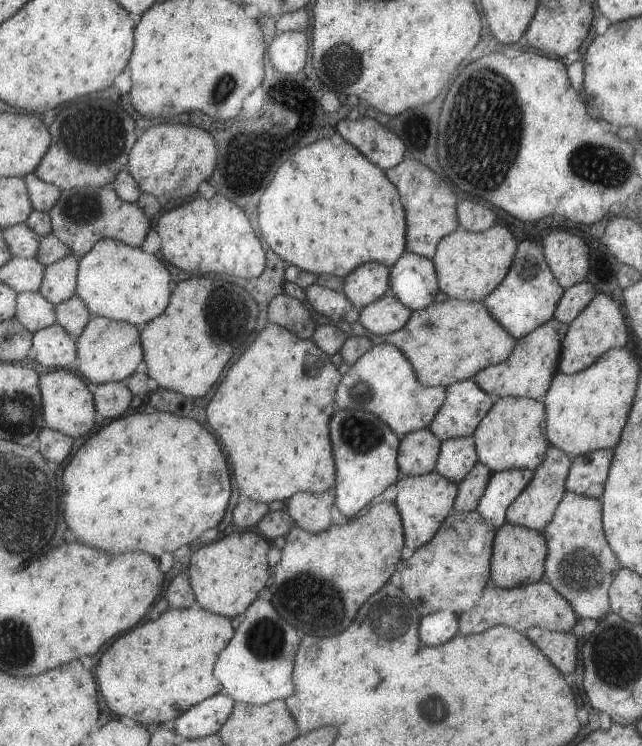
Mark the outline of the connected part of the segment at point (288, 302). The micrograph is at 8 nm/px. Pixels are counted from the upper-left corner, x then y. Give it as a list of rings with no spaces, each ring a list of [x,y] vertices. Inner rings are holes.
[[[286,292],[270,302],[270,322],[288,328],[302,339],[313,339],[318,324],[315,324],[309,308]]]

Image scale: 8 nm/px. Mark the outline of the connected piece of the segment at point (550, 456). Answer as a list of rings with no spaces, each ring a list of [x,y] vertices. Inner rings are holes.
[[[549,445],[541,464],[533,470],[533,478],[507,507],[506,522],[542,532],[544,526],[551,520],[562,494],[566,491],[564,482],[571,461],[572,459],[568,454],[556,446]]]

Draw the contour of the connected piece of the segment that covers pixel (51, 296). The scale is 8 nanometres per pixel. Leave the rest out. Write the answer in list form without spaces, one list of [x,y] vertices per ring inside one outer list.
[[[71,255],[46,266],[41,294],[49,302],[58,305],[78,294],[80,259]]]

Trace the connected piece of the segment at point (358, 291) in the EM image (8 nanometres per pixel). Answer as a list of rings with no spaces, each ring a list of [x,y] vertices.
[[[381,261],[361,265],[345,277],[344,293],[363,309],[391,293],[390,272],[390,267]]]

